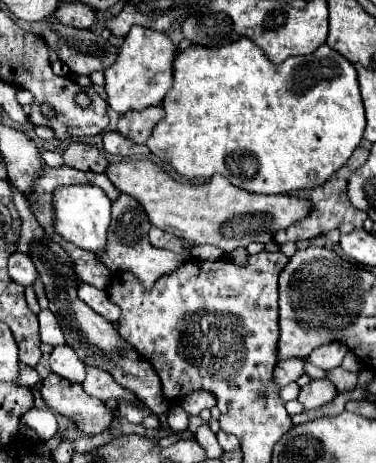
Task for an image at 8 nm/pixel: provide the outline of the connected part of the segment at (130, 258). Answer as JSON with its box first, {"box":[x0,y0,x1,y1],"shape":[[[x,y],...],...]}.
{"box":[99,193,185,289],"shape":[[[121,193],[117,197],[117,201],[113,201],[113,223],[109,227],[109,251],[105,251],[105,255],[99,257],[99,261],[113,273],[133,271],[141,279],[145,289],[153,287],[155,279],[173,271],[173,267],[179,267],[185,261],[185,255],[177,255],[173,251],[153,247],[149,243],[149,227],[151,227],[151,223],[147,219],[147,213],[141,207],[141,203],[133,197],[129,197],[127,193]]]}

